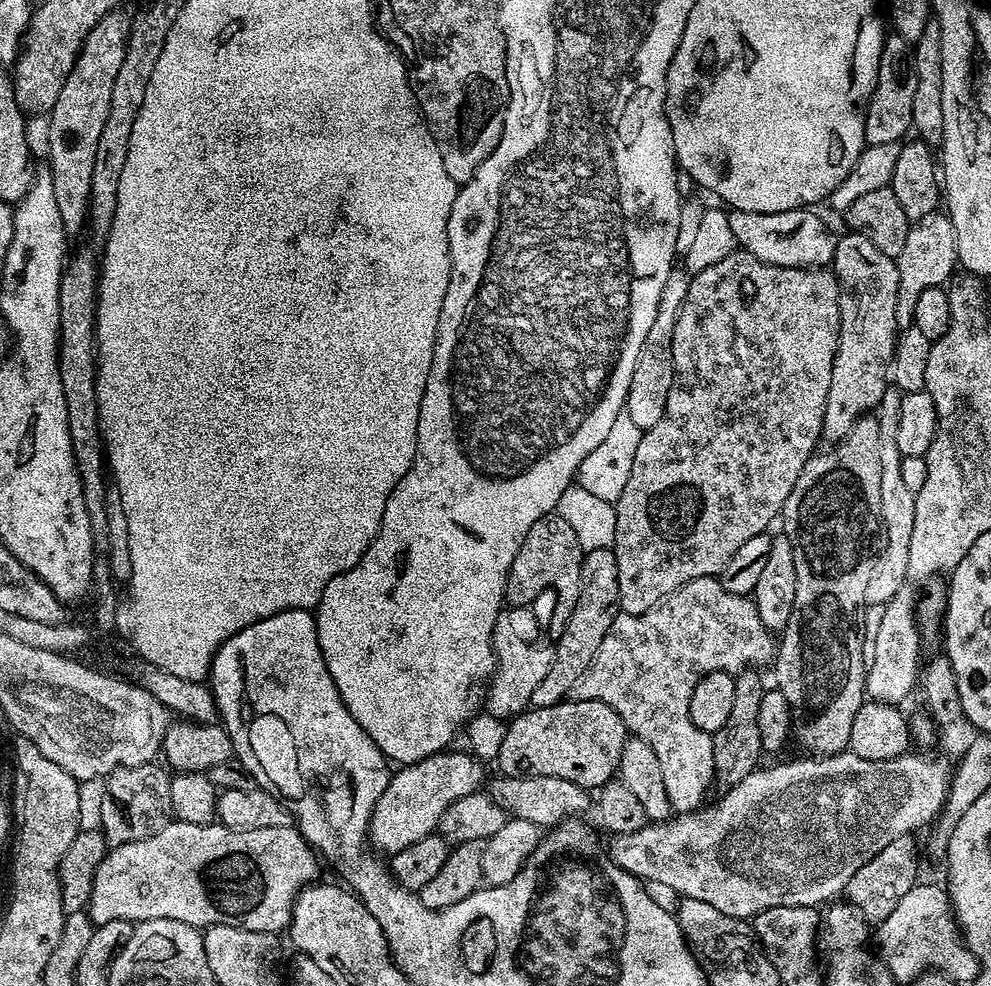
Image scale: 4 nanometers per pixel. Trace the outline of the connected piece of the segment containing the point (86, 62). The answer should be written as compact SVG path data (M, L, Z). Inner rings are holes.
M124 10L107 12L104 17L90 30L80 48L78 58L70 70L70 78L66 78L66 86L62 86L62 94L58 94L58 102L54 102L48 120L48 160L47 167L52 170L54 182L54 198L58 201L58 214L62 214L62 226L69 237L85 231L89 223L89 204L91 202L91 170L94 168L95 155L98 149L99 135L106 125L110 113L111 94L118 70L122 68L126 58L128 38L132 35L134 20Z

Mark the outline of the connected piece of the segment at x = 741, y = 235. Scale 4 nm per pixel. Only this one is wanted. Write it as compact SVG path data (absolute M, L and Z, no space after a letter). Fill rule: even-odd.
M803 207L791 208L785 212L728 212L731 229L734 230L737 245L743 251L754 254L767 264L777 264L787 268L815 268L828 266L836 258L835 235L824 229L824 220L815 216L815 211Z

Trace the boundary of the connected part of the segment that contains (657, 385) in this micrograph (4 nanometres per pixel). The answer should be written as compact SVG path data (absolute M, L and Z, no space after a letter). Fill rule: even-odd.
M662 298L659 300L659 310L650 326L646 342L643 343L625 400L625 410L643 432L652 429L662 418L666 400L677 379L676 367L673 365L672 336L680 308L673 305L667 310L666 302Z

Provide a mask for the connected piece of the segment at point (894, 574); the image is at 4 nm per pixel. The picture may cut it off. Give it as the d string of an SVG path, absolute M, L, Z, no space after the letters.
M889 386L884 392L884 397L880 399L878 409L878 419L880 422L880 453L882 454L882 514L881 521L886 525L886 540L888 545L883 545L878 556L878 574L870 578L868 587L867 603L883 606L894 598L894 594L906 582L906 570L910 566L910 542L912 531L914 530L914 512L916 510L916 493L906 486L902 476L901 454L898 448L898 418L900 417L900 397L901 393L895 387Z

